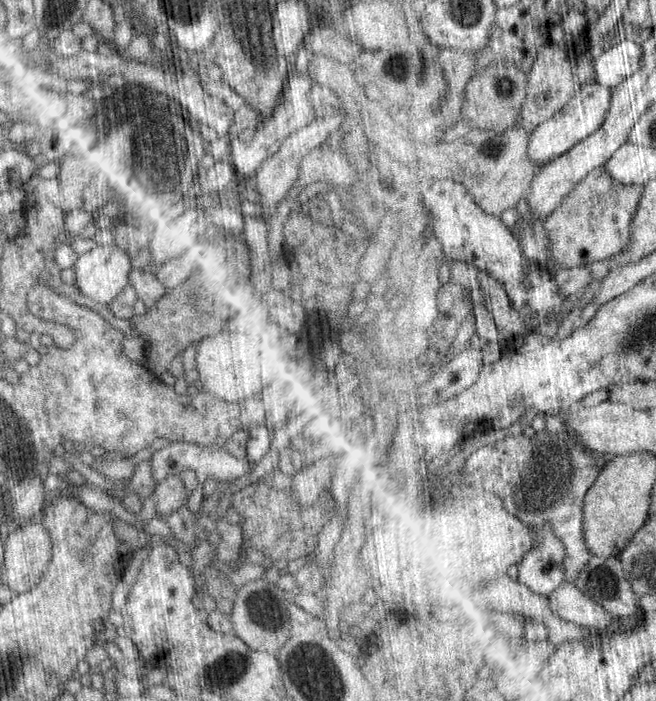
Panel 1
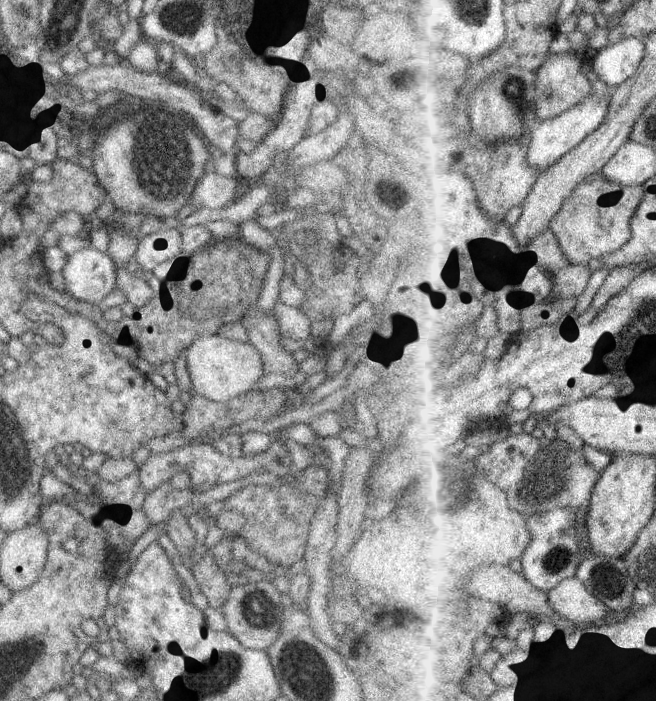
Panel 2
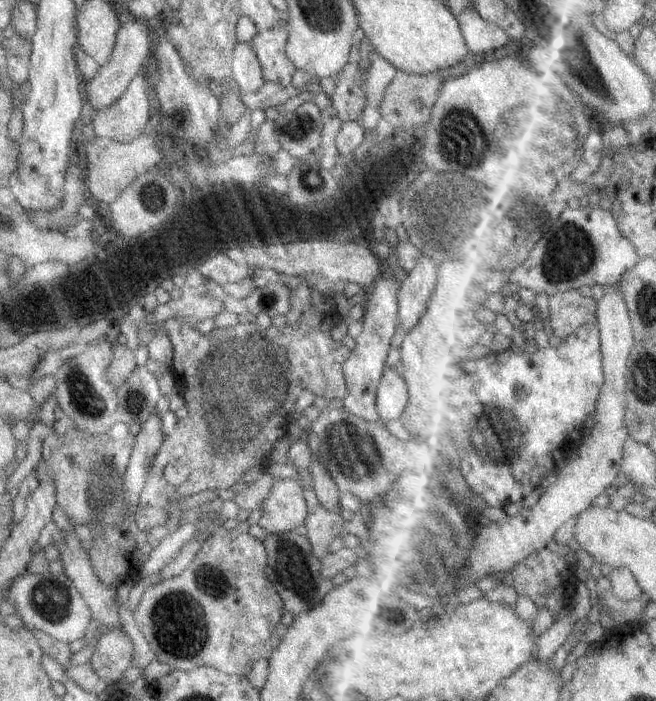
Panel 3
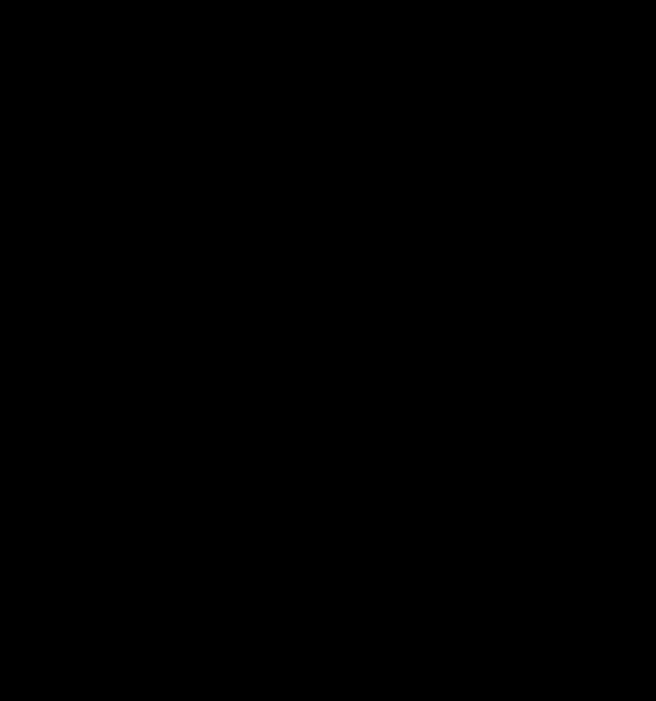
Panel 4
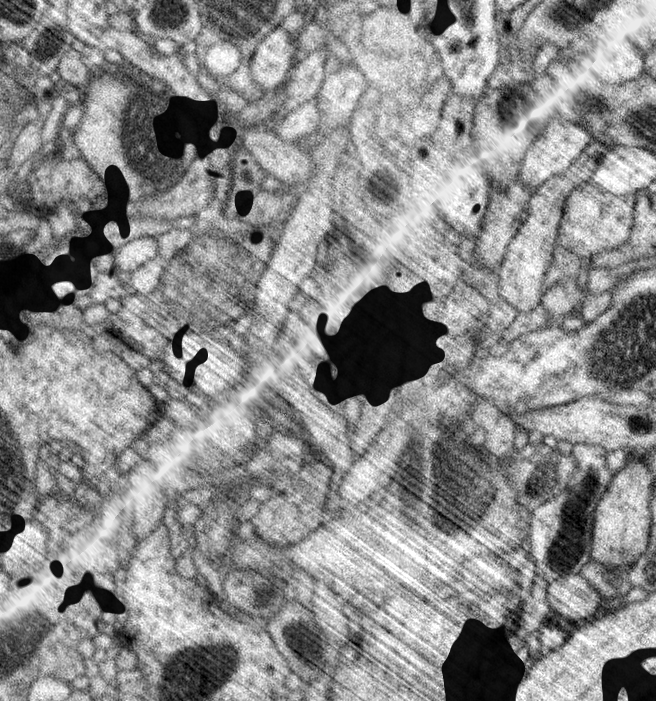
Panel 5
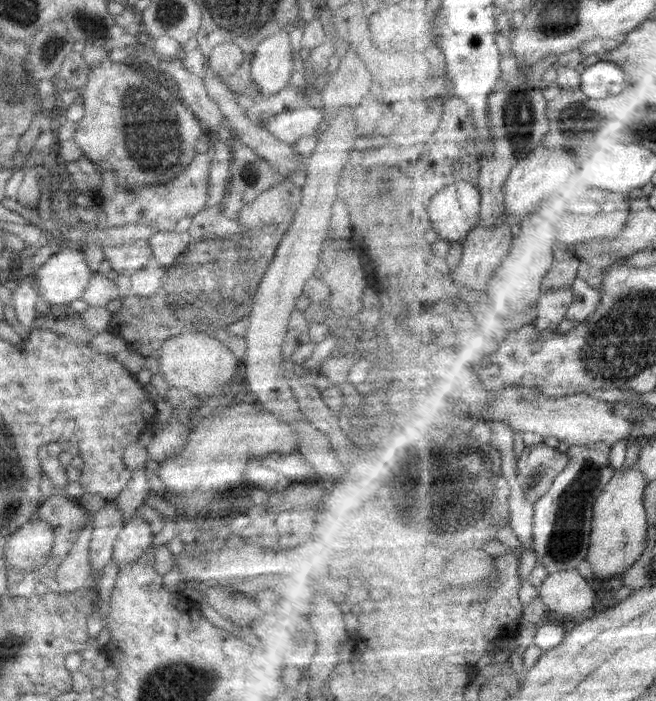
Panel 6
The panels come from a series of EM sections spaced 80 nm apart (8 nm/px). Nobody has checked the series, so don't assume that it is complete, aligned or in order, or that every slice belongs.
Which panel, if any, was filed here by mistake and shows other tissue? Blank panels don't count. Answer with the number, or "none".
3

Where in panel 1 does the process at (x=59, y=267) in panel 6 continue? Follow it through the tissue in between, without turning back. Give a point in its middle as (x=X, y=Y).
(x=101, y=273)

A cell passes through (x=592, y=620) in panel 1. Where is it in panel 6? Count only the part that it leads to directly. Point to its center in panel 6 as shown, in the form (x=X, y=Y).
(x=569, y=594)

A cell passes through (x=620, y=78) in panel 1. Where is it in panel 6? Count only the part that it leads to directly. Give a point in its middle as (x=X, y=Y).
(x=603, y=79)

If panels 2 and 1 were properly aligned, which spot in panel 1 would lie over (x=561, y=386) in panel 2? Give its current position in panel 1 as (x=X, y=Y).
(x=556, y=388)

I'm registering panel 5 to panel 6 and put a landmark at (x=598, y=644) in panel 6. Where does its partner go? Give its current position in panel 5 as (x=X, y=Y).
(x=600, y=646)

